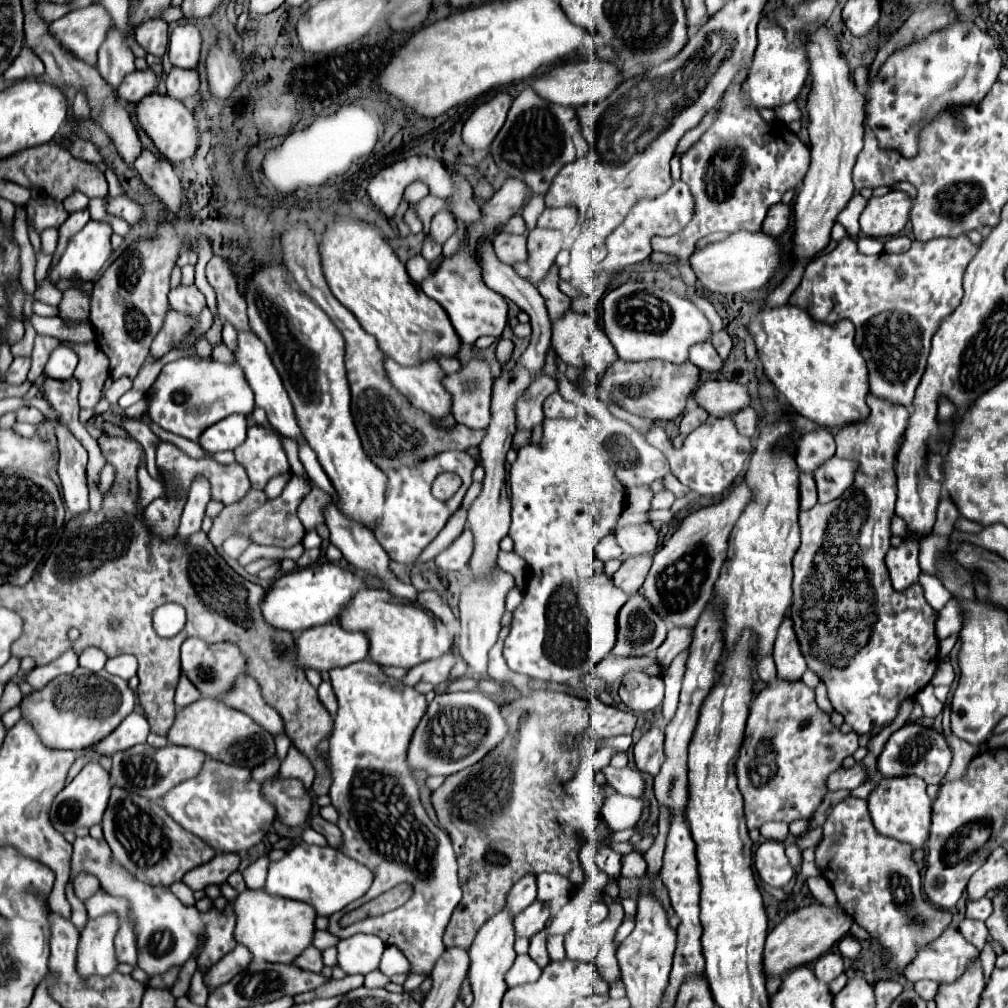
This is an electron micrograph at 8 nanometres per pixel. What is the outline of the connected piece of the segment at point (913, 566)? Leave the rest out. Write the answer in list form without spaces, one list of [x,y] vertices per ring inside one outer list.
[[[902,542],[896,548],[890,548],[886,554],[886,568],[892,578],[892,586],[896,590],[904,590],[910,584],[918,582],[920,564],[918,564],[918,550],[916,542]]]

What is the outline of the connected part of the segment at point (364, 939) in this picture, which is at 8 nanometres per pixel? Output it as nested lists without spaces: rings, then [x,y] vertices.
[[[356,934],[338,944],[338,966],[346,974],[368,974],[378,968],[386,944],[372,934]]]

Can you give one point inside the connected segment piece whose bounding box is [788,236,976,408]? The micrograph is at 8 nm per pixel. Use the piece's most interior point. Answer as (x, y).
(896, 301)

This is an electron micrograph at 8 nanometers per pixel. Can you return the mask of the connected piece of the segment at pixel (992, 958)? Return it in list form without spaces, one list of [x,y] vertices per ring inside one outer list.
[[[990,942],[986,944],[984,952],[980,954],[980,962],[982,962],[982,970],[984,970],[984,978],[988,980],[988,976],[990,976],[990,974],[992,974],[992,970],[996,968],[996,966],[994,966],[994,962],[996,962],[996,952],[994,952],[994,948],[992,948],[992,944],[990,944]]]

